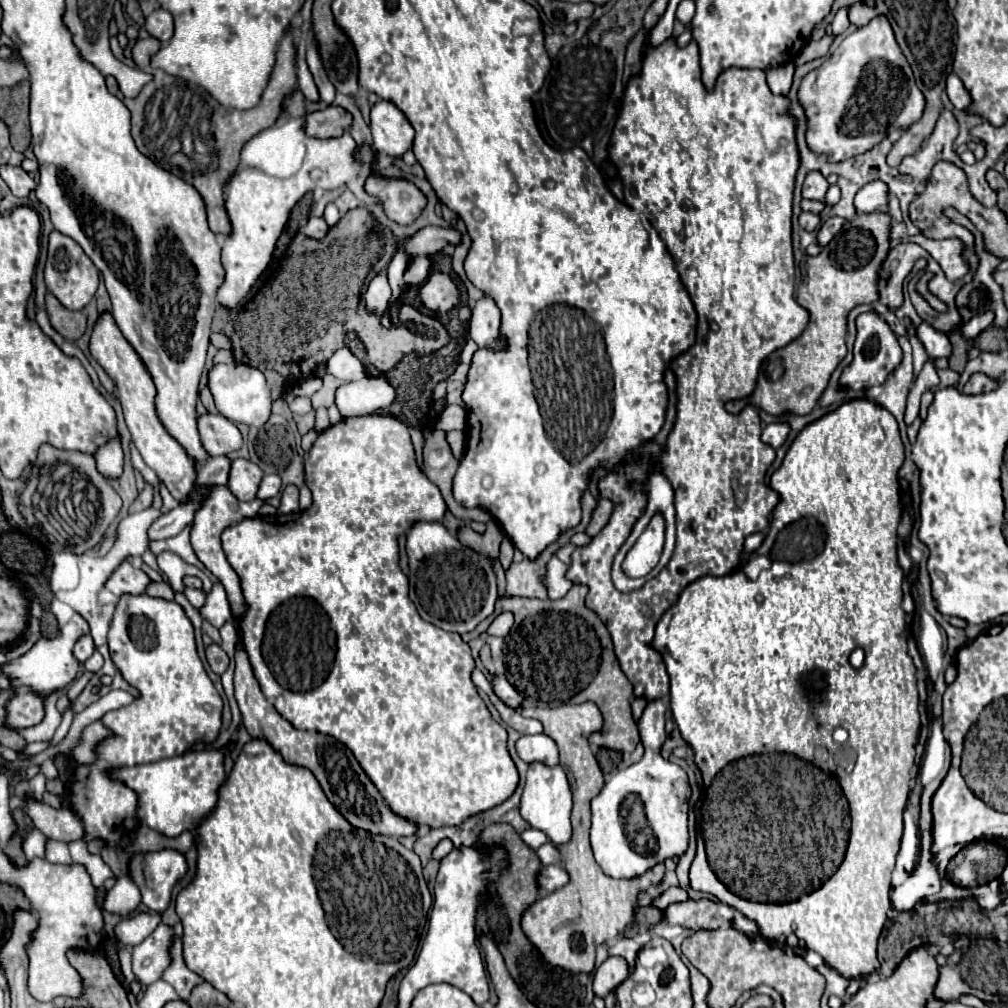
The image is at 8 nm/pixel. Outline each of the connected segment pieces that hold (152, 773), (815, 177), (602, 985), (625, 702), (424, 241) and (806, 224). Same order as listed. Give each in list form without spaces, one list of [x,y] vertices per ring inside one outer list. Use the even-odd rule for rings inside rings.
[[[232,745],[220,751],[198,751],[170,759],[160,759],[148,765],[114,767],[110,771],[110,779],[124,783],[138,795],[136,817],[142,825],[154,829],[160,835],[178,837],[184,831],[192,831],[202,821],[202,817],[208,815],[216,805],[218,787],[226,777],[224,753],[230,749]]]
[[[810,171],[806,175],[806,181],[804,181],[804,187],[802,187],[802,197],[806,199],[816,199],[816,201],[822,201],[826,191],[828,191],[828,181],[826,177],[820,173],[820,171]]]
[[[608,957],[594,973],[594,995],[606,997],[628,977],[628,965],[622,957]]]
[[[572,585],[572,589],[562,597],[562,599],[528,599],[528,597],[516,597],[516,595],[504,595],[496,603],[496,611],[510,611],[514,615],[514,627],[506,637],[506,649],[504,649],[504,663],[508,671],[510,683],[528,697],[532,703],[538,707],[556,707],[560,703],[584,703],[584,701],[594,701],[598,709],[602,711],[604,717],[604,727],[602,727],[602,745],[596,747],[606,747],[606,749],[616,749],[622,753],[632,753],[636,745],[640,743],[638,735],[638,725],[632,719],[630,713],[630,699],[632,699],[632,683],[626,679],[626,675],[620,669],[620,663],[614,655],[612,639],[606,629],[606,625],[600,621],[600,617],[590,611],[584,605],[588,589],[586,585]],[[552,633],[566,633],[560,637],[552,637]],[[540,649],[560,649],[562,651],[540,651]]]
[[[426,227],[412,235],[404,249],[412,255],[432,255],[442,251],[446,245],[460,245],[462,243],[462,233],[452,227]]]
[[[802,211],[802,215],[800,215],[800,227],[804,227],[806,231],[814,231],[814,229],[818,229],[818,225],[820,225],[820,217],[816,213]]]

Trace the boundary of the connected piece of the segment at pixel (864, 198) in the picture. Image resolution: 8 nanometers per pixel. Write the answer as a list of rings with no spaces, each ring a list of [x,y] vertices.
[[[870,181],[864,185],[854,199],[858,213],[872,213],[888,203],[888,185],[884,181]]]

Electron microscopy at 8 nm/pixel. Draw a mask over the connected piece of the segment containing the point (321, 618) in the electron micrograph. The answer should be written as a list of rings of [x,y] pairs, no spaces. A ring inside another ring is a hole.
[[[372,414],[368,417],[352,417],[342,419],[340,423],[328,427],[322,431],[306,459],[306,483],[312,491],[312,507],[306,511],[296,511],[290,515],[276,513],[272,517],[254,517],[236,523],[234,527],[228,527],[222,533],[222,547],[226,553],[228,563],[238,573],[242,581],[244,599],[248,605],[246,617],[240,621],[242,629],[242,641],[246,645],[250,663],[254,667],[254,673],[258,677],[258,683],[262,687],[262,693],[266,699],[278,709],[282,717],[286,717],[296,729],[304,731],[318,731],[336,737],[342,741],[356,757],[356,761],[362,765],[364,773],[370,777],[370,781],[376,785],[380,795],[384,797],[386,805],[400,817],[416,823],[416,825],[428,825],[432,829],[444,827],[444,825],[460,825],[472,815],[484,813],[500,803],[504,803],[518,785],[518,769],[506,749],[506,729],[498,725],[486,703],[480,699],[470,673],[474,669],[474,657],[470,655],[468,643],[462,641],[458,633],[448,633],[438,629],[436,625],[426,623],[414,603],[408,597],[408,577],[398,567],[398,537],[406,533],[414,523],[418,521],[440,521],[446,513],[446,503],[440,495],[440,489],[422,473],[422,469],[416,463],[416,453],[412,447],[412,439],[408,433],[408,427],[390,417],[390,415]],[[388,455],[396,455],[398,467],[394,471],[392,461]]]

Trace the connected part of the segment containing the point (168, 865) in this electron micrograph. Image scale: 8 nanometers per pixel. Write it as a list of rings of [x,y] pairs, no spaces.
[[[164,849],[158,853],[138,855],[138,861],[140,869],[132,869],[132,873],[140,885],[142,903],[152,911],[164,911],[170,903],[174,883],[186,873],[184,855]]]

